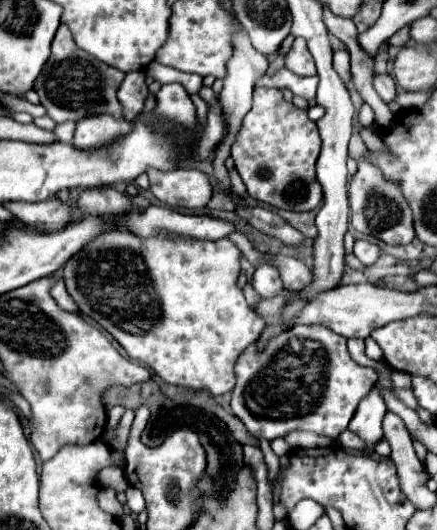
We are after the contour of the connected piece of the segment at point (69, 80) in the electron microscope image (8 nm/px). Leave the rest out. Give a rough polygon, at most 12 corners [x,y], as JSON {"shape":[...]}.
{"shape":[[61,24],[33,90],[55,122],[123,118],[125,74]]}

